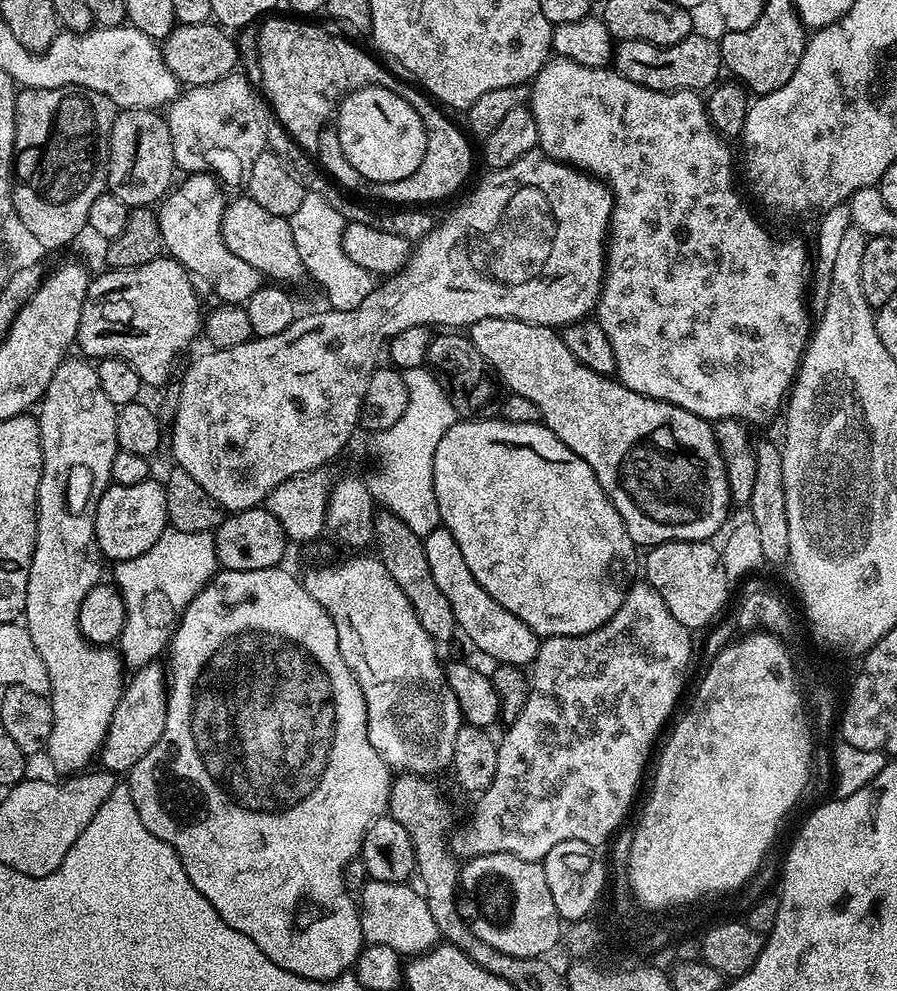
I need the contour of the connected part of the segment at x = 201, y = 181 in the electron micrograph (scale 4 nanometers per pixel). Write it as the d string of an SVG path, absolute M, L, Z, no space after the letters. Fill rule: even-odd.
M207 172L188 174L183 179L184 181L181 184L179 181L169 191L158 208L160 229L162 230L162 238L164 239L167 255L178 261L183 268L188 269L193 277L199 278L201 276L216 291L217 297L215 299L217 301L225 304L247 305L248 299L261 288L262 277L258 270L254 270L254 266L250 266L250 262L242 262L242 258L238 258L238 254L230 254L230 250L222 238L222 230L220 229L221 213L212 209L223 209L226 204L226 199L224 200L223 194L220 193L222 191L220 181L210 178Z

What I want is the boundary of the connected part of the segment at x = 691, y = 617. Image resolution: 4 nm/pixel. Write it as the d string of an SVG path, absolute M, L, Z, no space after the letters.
M667 540L653 544L647 549L648 557L643 557L643 579L658 594L670 609L670 614L690 630L704 628L728 604L730 581L723 568L721 549L706 540Z

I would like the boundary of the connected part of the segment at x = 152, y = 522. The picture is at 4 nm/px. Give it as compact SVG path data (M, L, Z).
M149 478L146 482L138 482L138 486L111 483L98 502L96 541L105 561L119 562L138 558L138 554L146 554L146 550L150 550L150 546L158 542L160 535L168 527L166 494L159 479Z

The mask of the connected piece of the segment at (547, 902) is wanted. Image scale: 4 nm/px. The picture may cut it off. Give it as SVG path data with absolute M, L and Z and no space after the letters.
M509 852L465 859L458 889L460 913L472 933L486 946L511 956L543 957L560 940L562 919L546 886L543 863L523 860Z

